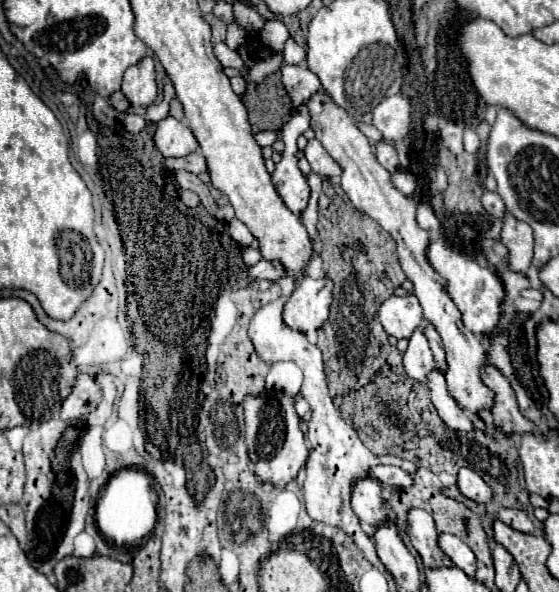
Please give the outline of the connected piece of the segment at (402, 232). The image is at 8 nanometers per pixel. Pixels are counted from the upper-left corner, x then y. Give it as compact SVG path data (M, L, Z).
M320 88L316 94L312 94L306 102L310 116L312 116L312 130L316 132L316 138L322 142L322 146L328 150L328 154L340 164L342 174L340 174L340 186L348 194L350 202L370 218L374 218L396 242L398 246L398 260L400 266L406 274L406 278L414 284L414 294L418 296L422 310L424 310L424 320L430 322L436 332L440 334L444 348L446 348L446 358L448 358L448 372L446 372L446 382L452 398L460 404L460 408L466 414L478 414L482 410L492 408L494 392L480 380L480 366L486 362L486 350L480 338L476 338L472 332L468 332L462 324L460 310L448 296L448 284L446 280L428 264L428 230L420 228L416 222L416 206L418 200L404 196L394 184L392 184L392 174L380 166L376 160L370 140L358 130L354 120L350 118L344 108L334 104L334 100Z

